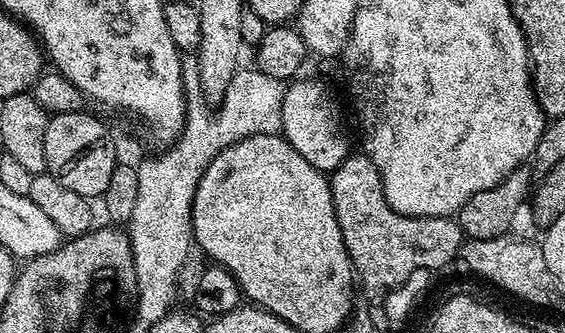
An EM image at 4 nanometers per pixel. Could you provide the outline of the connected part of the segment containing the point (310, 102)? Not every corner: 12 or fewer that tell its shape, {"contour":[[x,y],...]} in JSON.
{"contour":[[295,78],[282,137],[317,171],[349,155],[343,120],[319,80]]}

